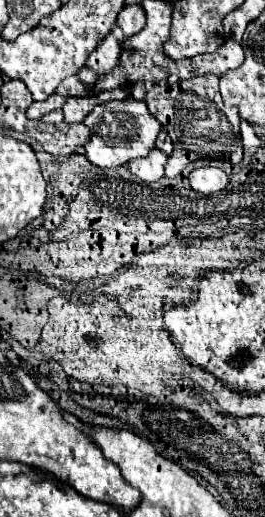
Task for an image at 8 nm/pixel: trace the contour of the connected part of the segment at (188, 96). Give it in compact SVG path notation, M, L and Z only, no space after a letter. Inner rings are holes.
M213 73L205 77L193 77L181 83L175 83L169 89L149 89L147 91L147 105L153 117L167 129L169 137L173 139L173 153L165 165L165 175L175 177L181 173L189 163L201 157L217 157L217 159L230 159L234 164L239 164L243 158L241 137L239 137L239 113L235 107L225 107L219 101L219 77ZM197 141L203 145L197 147Z

